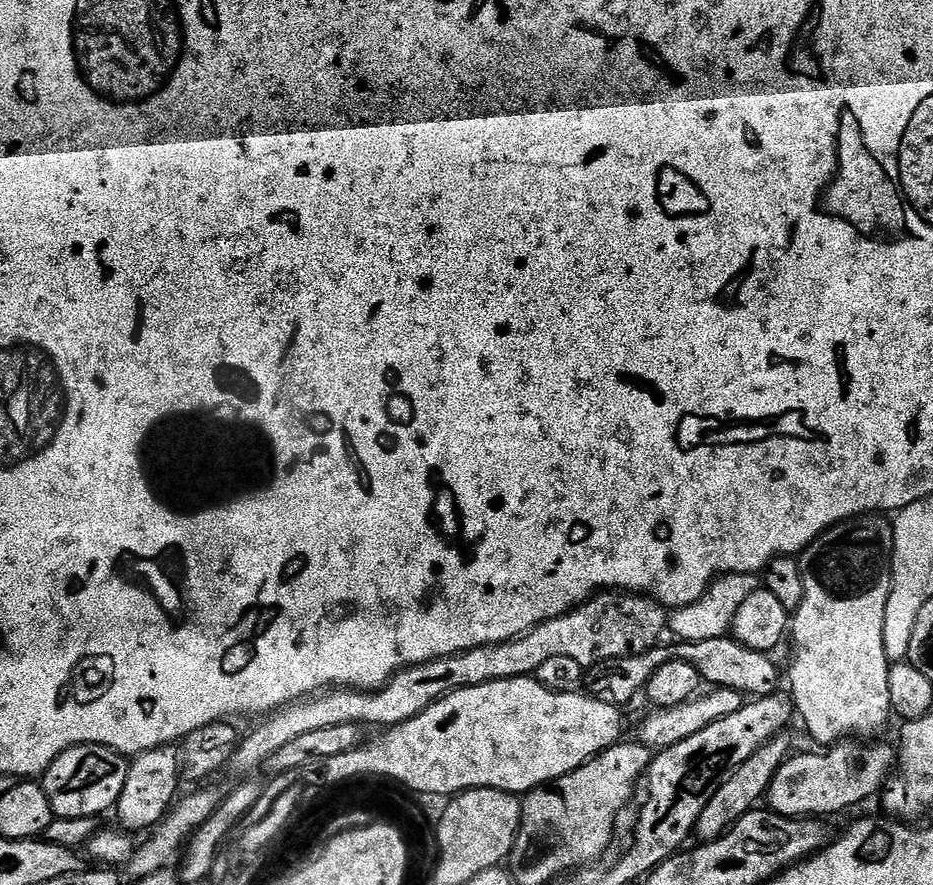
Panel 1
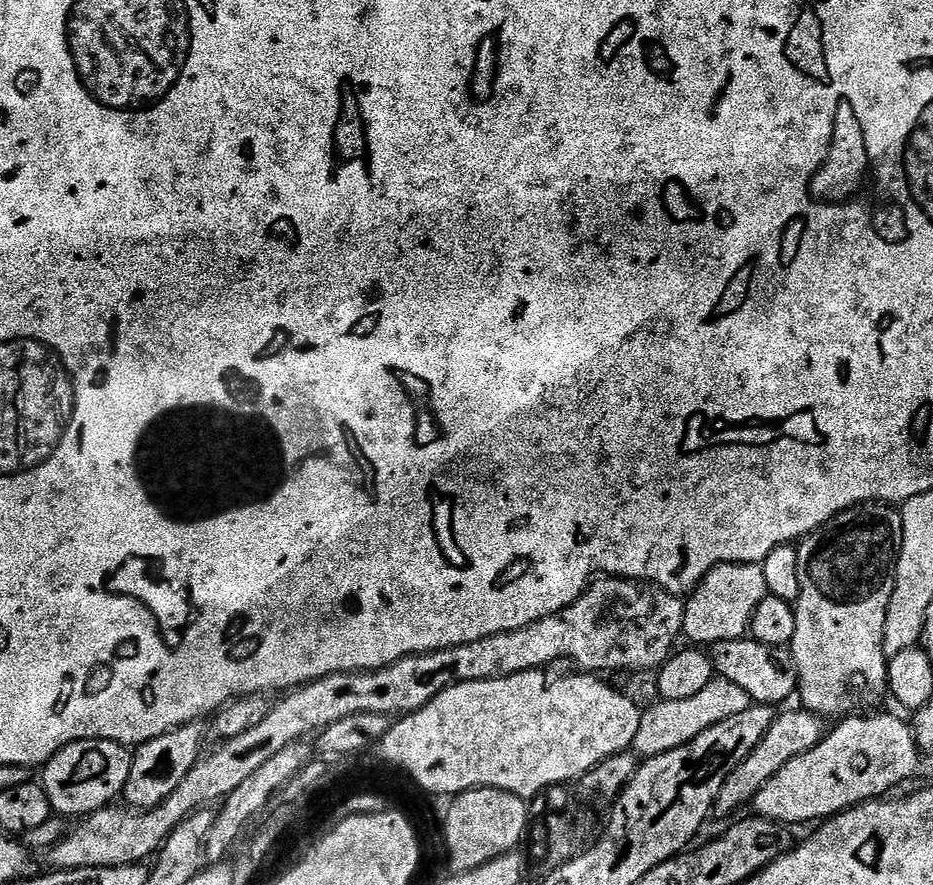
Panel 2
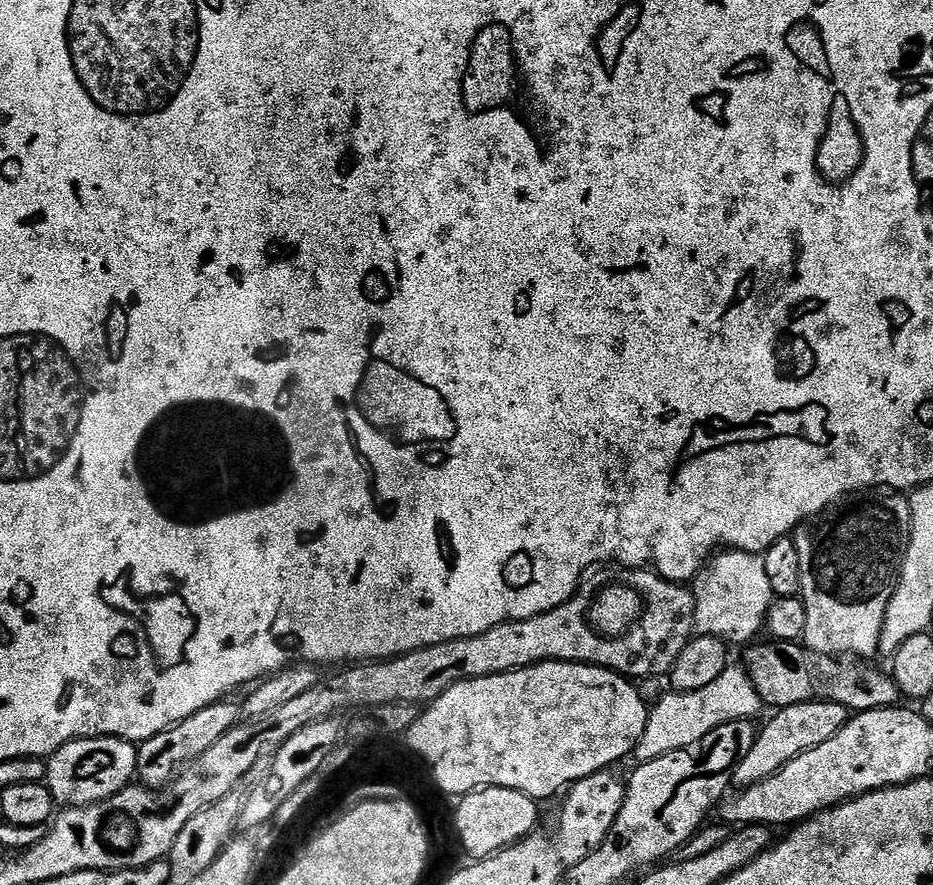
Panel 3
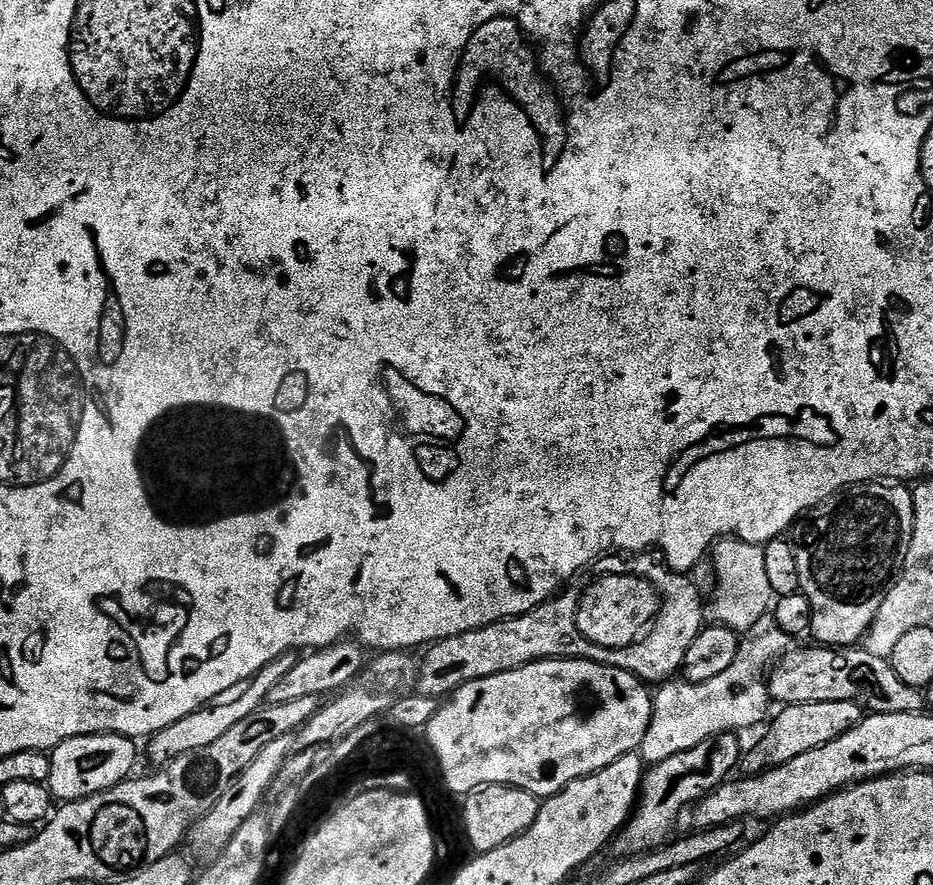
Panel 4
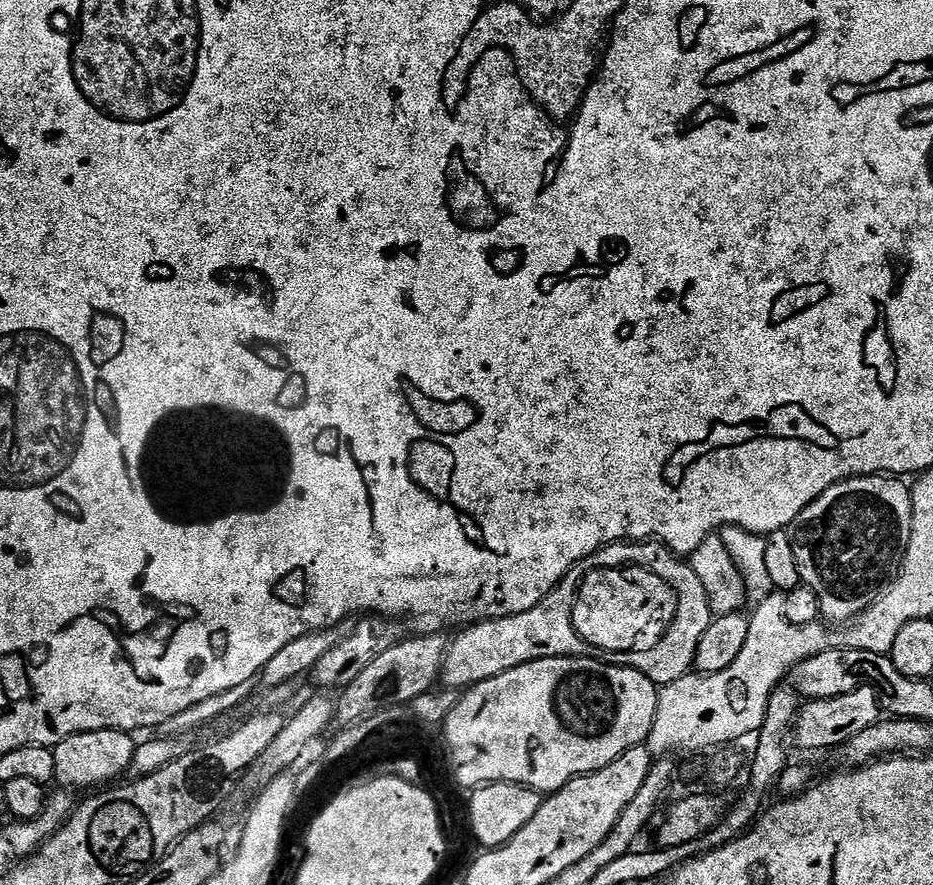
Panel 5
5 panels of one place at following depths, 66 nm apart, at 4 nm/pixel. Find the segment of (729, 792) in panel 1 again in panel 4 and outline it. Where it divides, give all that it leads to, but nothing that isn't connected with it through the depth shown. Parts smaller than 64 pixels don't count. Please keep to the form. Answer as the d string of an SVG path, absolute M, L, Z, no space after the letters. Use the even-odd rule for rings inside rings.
M855 700L846 702L810 702L809 704L790 704L779 709L776 717L763 729L764 737L745 751L742 756L743 771L748 774L759 774L776 768L780 764L790 762L790 758L798 758L798 754L806 754L806 750L818 750L818 746L826 746L826 742L834 742L834 738L842 738L846 730L854 730L858 722L864 719L866 712Z

